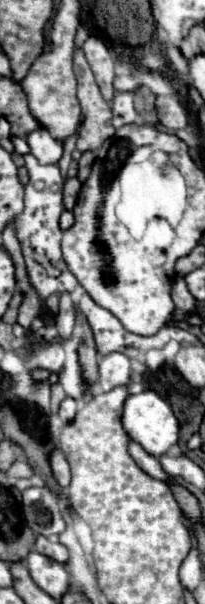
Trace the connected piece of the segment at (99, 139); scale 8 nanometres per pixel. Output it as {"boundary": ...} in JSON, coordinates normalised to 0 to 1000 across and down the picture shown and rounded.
{"boundary":[[[390,83],[361,86],[361,119],[380,129],[380,166],[400,175],[371,245],[390,252],[459,252],[507,238],[517,228],[546,228],[566,219],[546,209],[546,182],[537,172],[498,162],[459,123]]]}

